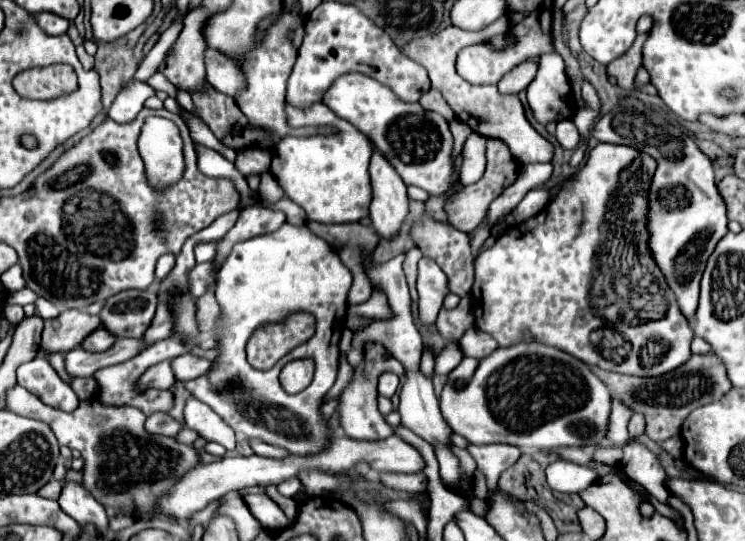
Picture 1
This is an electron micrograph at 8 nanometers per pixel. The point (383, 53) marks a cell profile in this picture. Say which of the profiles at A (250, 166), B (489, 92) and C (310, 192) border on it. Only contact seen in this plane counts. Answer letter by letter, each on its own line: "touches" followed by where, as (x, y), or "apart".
A: apart
B: touches (418, 64)
C: touches (301, 106)

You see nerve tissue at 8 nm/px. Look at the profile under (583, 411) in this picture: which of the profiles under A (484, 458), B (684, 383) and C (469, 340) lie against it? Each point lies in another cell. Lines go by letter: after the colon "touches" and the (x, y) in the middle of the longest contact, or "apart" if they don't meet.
A: touches (498, 443)
B: touches (602, 382)
C: touches (489, 354)

